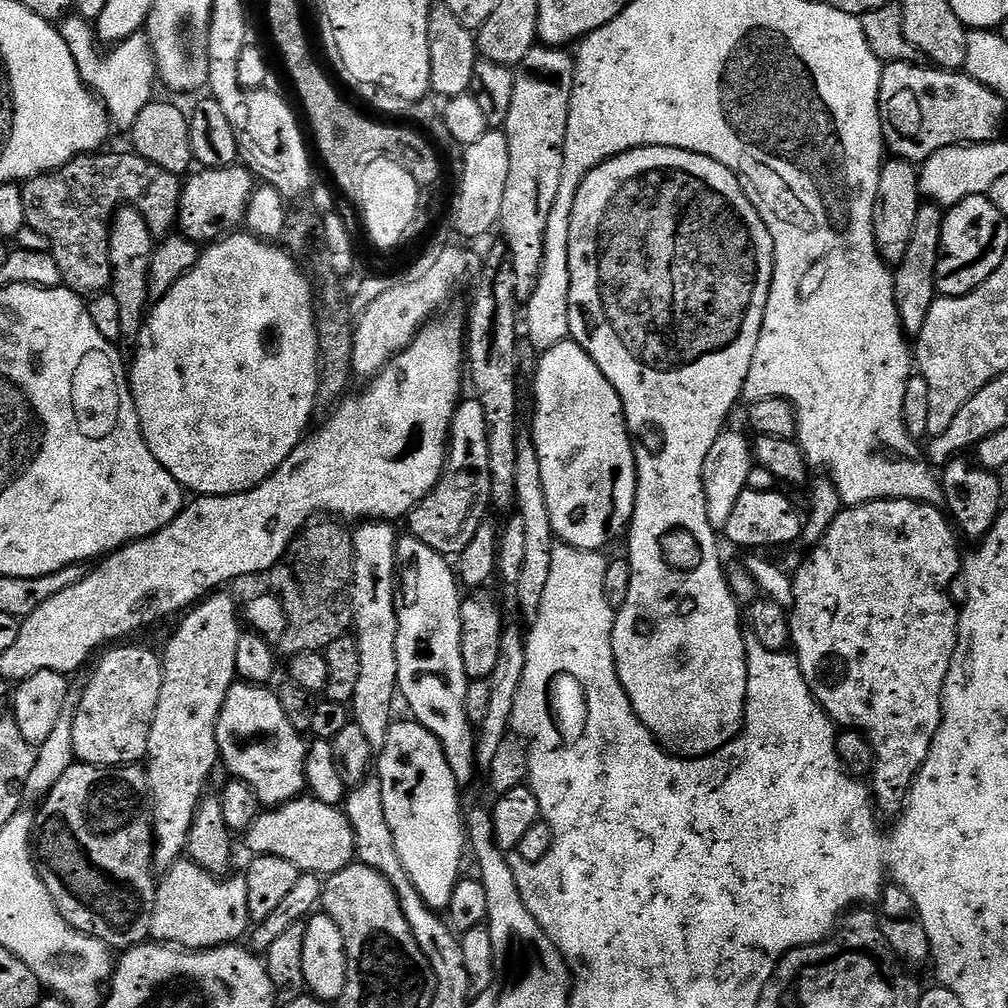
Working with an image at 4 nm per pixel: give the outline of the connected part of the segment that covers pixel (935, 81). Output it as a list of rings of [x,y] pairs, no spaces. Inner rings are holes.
[[[889,64],[880,73],[880,121],[884,142],[887,151],[902,160],[923,162],[938,150],[955,144],[986,144],[997,139],[1004,124],[1004,108],[1006,102],[1000,95],[960,70],[941,70],[920,64]]]

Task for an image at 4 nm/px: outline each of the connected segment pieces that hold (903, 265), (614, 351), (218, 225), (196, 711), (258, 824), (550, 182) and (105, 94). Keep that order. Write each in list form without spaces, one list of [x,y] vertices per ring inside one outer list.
[[[931,202],[921,203],[918,219],[914,221],[914,235],[910,237],[910,247],[906,249],[906,258],[895,265],[892,273],[894,282],[894,302],[898,306],[898,318],[904,327],[905,337],[919,336],[926,322],[926,314],[930,314],[930,306],[938,298],[936,290],[936,263],[940,257],[942,242],[942,226],[945,209]]]
[[[635,148],[610,157],[597,168],[591,168],[581,182],[570,218],[569,272],[569,337],[590,354],[598,370],[602,370],[610,386],[614,386],[620,396],[624,421],[628,423],[628,435],[632,437],[632,449],[636,455],[636,505],[626,532],[626,559],[632,571],[630,594],[626,594],[626,602],[616,612],[612,631],[616,673],[622,682],[622,690],[626,690],[634,706],[634,714],[638,714],[646,730],[650,730],[669,753],[684,758],[708,756],[731,742],[744,727],[748,644],[744,640],[741,605],[728,584],[726,564],[720,561],[720,548],[716,545],[718,532],[710,526],[710,518],[706,514],[704,463],[706,454],[710,454],[710,446],[714,446],[720,433],[725,431],[727,424],[724,423],[732,407],[741,403],[744,395],[744,383],[750,374],[750,362],[754,362],[754,350],[758,346],[762,318],[772,285],[774,242],[770,238],[770,230],[766,230],[766,222],[762,222],[750,198],[746,198],[738,178],[730,169],[722,166],[722,162],[681,148]]]
[[[244,166],[201,167],[196,171],[183,181],[184,189],[180,195],[180,209],[176,219],[178,232],[187,240],[215,242],[225,234],[237,231],[245,223],[248,203],[254,191],[254,177]]]
[[[212,594],[207,598],[199,601],[183,617],[184,621],[176,628],[176,633],[168,640],[168,649],[162,652],[162,663],[164,666],[164,677],[162,678],[162,690],[158,698],[158,706],[154,714],[154,722],[150,730],[150,742],[148,743],[148,754],[146,757],[146,771],[148,773],[148,790],[152,802],[152,834],[154,837],[154,864],[157,869],[167,870],[185,855],[188,847],[188,835],[190,834],[190,826],[192,820],[196,816],[196,808],[200,801],[205,799],[206,792],[204,787],[208,784],[208,779],[212,776],[212,771],[218,768],[218,753],[216,750],[216,719],[222,710],[222,702],[226,702],[226,694],[230,691],[233,684],[237,683],[236,663],[234,662],[234,654],[238,650],[238,638],[242,631],[242,616],[238,611],[238,604],[231,600],[228,596],[220,596],[224,594]]]
[[[301,794],[295,800],[261,811],[242,840],[256,856],[286,858],[286,862],[294,862],[300,873],[312,872],[321,878],[338,874],[357,859],[356,839],[347,811],[318,802],[311,794]]]
[[[537,46],[522,58],[516,72],[516,81],[514,82],[514,98],[510,98],[510,114],[506,114],[502,131],[508,139],[510,146],[510,171],[506,173],[506,190],[502,193],[502,214],[498,232],[501,232],[502,243],[508,248],[510,258],[514,262],[514,282],[516,283],[517,301],[527,302],[534,294],[535,284],[538,282],[539,274],[543,270],[544,247],[546,246],[546,222],[550,222],[550,210],[554,207],[554,198],[558,194],[558,186],[562,183],[562,162],[564,161],[564,143],[566,142],[566,126],[570,118],[570,98],[574,90],[574,74],[576,73],[576,62],[573,53],[564,48],[553,48],[551,46]]]
[[[69,14],[59,21],[58,27],[62,38],[70,46],[70,54],[74,54],[74,62],[80,71],[80,77],[97,100],[104,105],[109,121],[124,130],[131,130],[138,114],[146,110],[146,106],[154,99],[152,91],[158,88],[156,58],[152,55],[152,45],[147,35],[137,34],[126,38],[119,44],[109,47],[106,52],[99,52],[97,35],[93,25],[81,16]]]

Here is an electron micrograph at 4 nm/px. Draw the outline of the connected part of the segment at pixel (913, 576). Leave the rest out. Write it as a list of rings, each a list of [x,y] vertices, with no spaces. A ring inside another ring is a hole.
[[[874,500],[856,507],[845,507],[834,518],[830,530],[821,538],[819,544],[800,564],[800,569],[791,577],[793,586],[793,604],[790,607],[792,643],[796,661],[800,663],[802,674],[814,694],[814,698],[824,707],[824,713],[832,723],[844,730],[862,732],[872,748],[872,770],[870,773],[870,792],[874,804],[881,813],[899,813],[912,789],[912,779],[920,772],[921,766],[930,754],[934,734],[944,716],[944,683],[950,670],[950,662],[956,649],[956,631],[960,625],[958,604],[952,601],[948,591],[952,583],[958,580],[962,572],[962,552],[956,545],[957,533],[949,517],[934,504],[921,504],[918,500]]]

